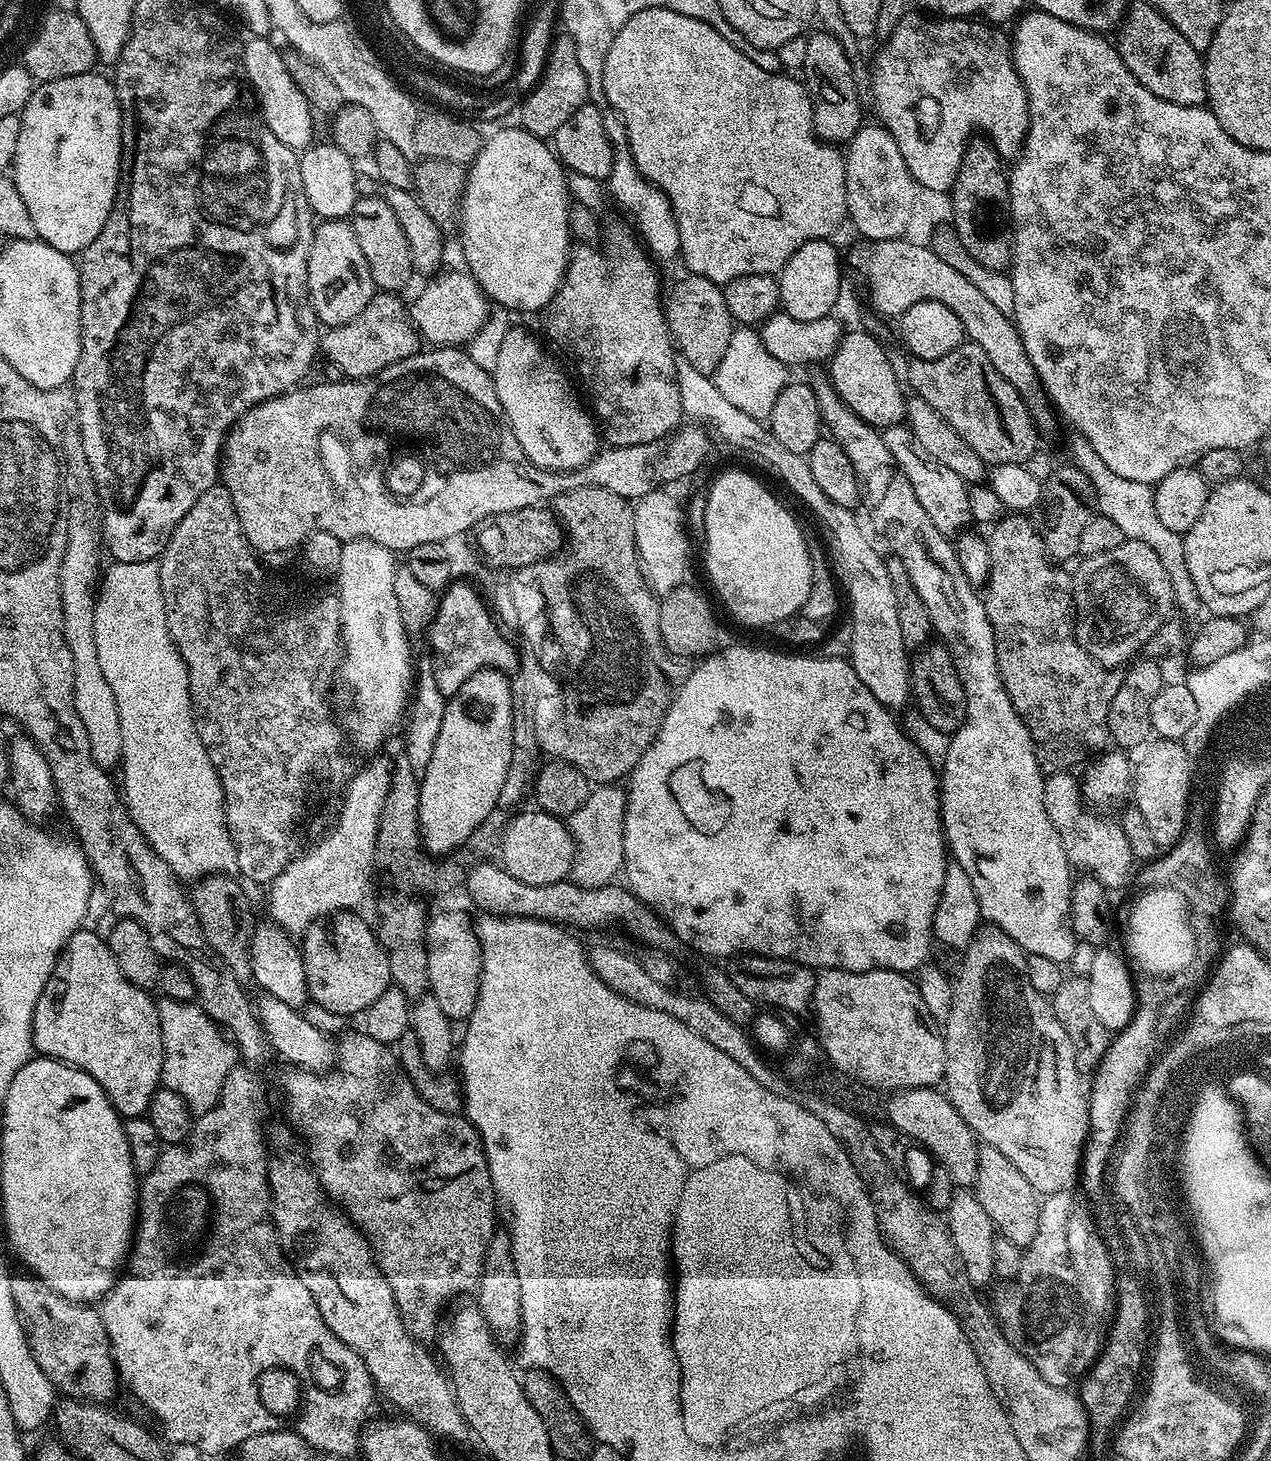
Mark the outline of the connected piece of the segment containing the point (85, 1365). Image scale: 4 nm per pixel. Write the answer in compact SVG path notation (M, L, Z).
M13 1275L13 1292L18 1318L29 1340L34 1361L38 1362L57 1393L85 1402L108 1402L116 1388L118 1392L118 1377L99 1311L58 1294L35 1275L27 1275Z

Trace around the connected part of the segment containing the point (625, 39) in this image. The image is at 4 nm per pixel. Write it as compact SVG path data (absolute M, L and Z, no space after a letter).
M669 8L642 10L631 16L622 30L618 30L614 42L610 42L605 66L602 67L601 82L607 107L624 123L626 138L630 142L630 154L638 170L653 186L664 191L674 210L680 235L680 256L691 275L701 276L721 286L734 278L742 278L742 274L771 276L779 273L803 244L811 240L827 240L840 223L845 223L848 195L844 152L817 136L812 117L812 98L807 87L795 75L762 70L762 66L750 62L750 58L746 58L742 50L730 46L730 42L726 42L726 38L722 38L722 34L714 30L714 26L698 22L698 18L686 18L686 14L678 14Z

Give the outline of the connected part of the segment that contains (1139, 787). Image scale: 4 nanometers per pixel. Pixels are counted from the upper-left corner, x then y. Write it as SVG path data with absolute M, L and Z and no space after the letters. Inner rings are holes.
M1178 740L1155 741L1156 745L1134 764L1134 808L1141 812L1147 829L1160 850L1171 850L1182 838L1190 815L1193 757Z

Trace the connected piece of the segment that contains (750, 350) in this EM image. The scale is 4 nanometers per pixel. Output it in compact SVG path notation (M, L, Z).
M752 326L733 327L730 346L726 346L726 354L714 377L718 390L723 397L742 410L743 413L753 416L756 420L767 421L770 410L774 410L774 402L778 394L790 382L789 365L778 362L766 346L762 346L760 333Z

